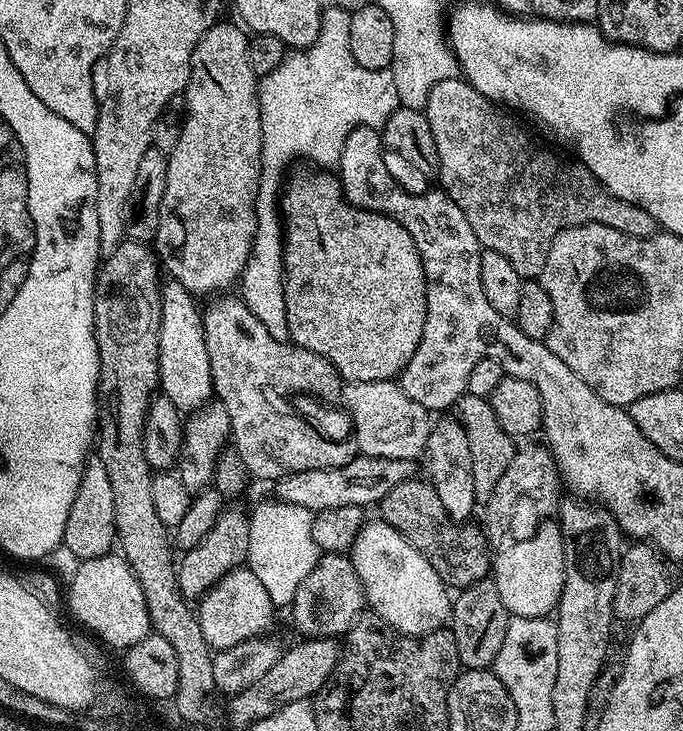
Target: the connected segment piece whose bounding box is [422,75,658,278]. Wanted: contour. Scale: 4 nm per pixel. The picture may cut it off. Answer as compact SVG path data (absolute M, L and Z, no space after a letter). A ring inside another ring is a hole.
M459 75L434 85L422 109L428 119L430 134L434 134L439 187L458 202L481 249L489 248L502 254L502 258L506 258L522 278L536 278L544 271L546 254L550 254L553 238L564 228L573 228L575 224L605 224L631 236L652 236L657 232L656 220L646 209L611 196L579 159L563 160L558 153L535 144L528 137L527 130L503 110L508 111L497 101L486 98Z

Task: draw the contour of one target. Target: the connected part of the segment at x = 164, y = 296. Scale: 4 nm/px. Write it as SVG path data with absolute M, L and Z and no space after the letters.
M171 278L163 281L160 290L162 312L160 315L160 337L158 338L158 366L160 367L159 391L181 413L191 414L213 399L210 374L210 354L206 354L204 317L198 307L197 297L182 286L182 282Z

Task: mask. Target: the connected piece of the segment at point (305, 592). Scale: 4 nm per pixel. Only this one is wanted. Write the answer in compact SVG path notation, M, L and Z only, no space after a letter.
M339 552L321 555L320 560L302 578L298 586L298 594L290 601L292 608L292 624L304 638L313 636L331 636L340 638L351 628L356 617L365 611L364 587L354 570L351 559Z

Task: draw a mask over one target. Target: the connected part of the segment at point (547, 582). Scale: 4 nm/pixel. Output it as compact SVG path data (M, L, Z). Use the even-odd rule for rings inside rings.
M545 519L539 523L532 538L508 544L493 555L491 563L490 576L502 597L502 604L512 616L547 617L560 600L567 572L564 539L559 523L555 519Z

